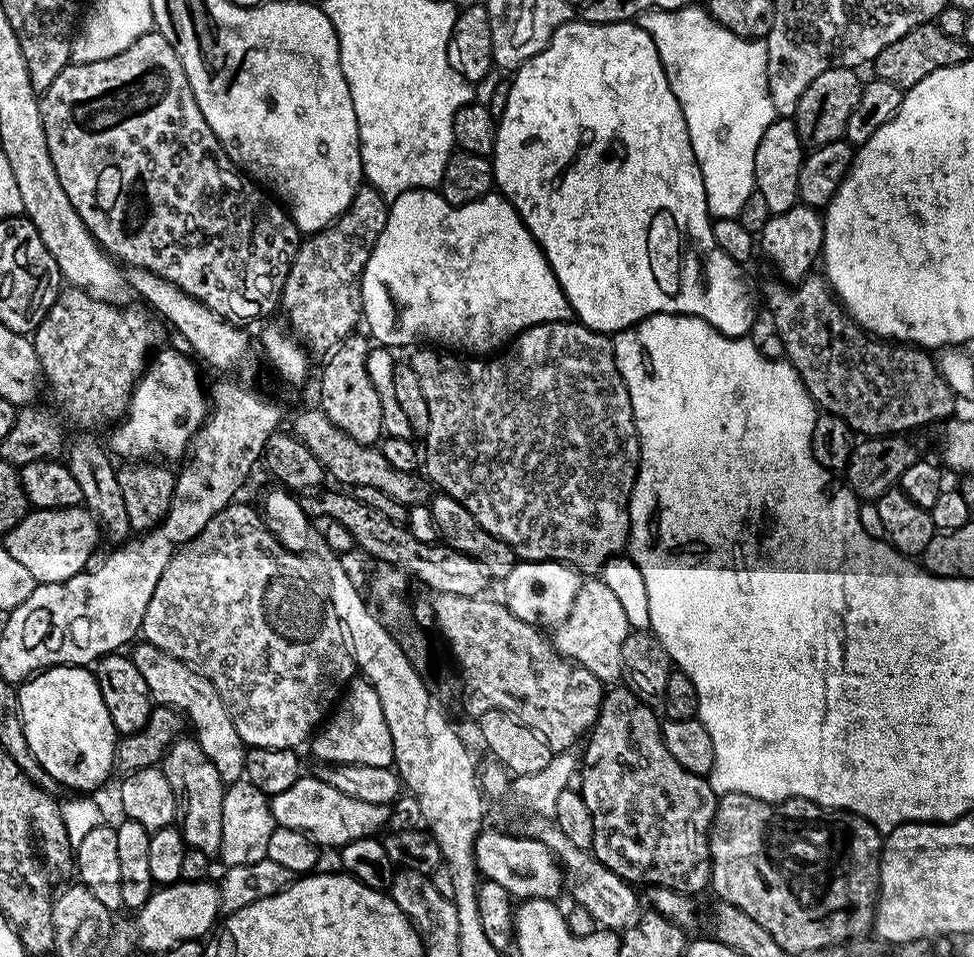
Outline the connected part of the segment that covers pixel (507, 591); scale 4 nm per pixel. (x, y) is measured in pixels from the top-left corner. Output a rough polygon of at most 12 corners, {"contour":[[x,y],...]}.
{"contour":[[558,560],[517,561],[504,602],[540,628],[562,626],[583,584]]}

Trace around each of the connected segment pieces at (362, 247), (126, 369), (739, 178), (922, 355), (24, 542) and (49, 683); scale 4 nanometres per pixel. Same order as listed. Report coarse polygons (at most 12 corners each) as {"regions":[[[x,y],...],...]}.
{"regions":[[[371,186],[299,245],[280,294],[309,353],[362,320],[389,201]],[[61,291],[43,383],[81,429],[123,421],[160,336],[143,307]],[[646,12],[708,215],[739,217],[777,119],[767,47]],[[823,275],[764,284],[814,403],[864,438],[953,415],[927,351],[869,337]],[[87,507],[37,508],[2,537],[42,584],[89,567]],[[46,668],[18,688],[34,758],[57,785],[113,775],[118,733],[95,675]]]}

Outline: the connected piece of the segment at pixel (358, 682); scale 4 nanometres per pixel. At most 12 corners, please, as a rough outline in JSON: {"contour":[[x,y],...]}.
{"contour":[[347,685],[323,725],[328,762],[393,763],[380,695]]}

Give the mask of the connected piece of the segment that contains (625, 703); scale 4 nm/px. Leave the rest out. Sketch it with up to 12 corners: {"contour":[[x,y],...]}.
{"contour":[[626,686],[604,693],[580,797],[633,886],[712,882],[718,793]]}

